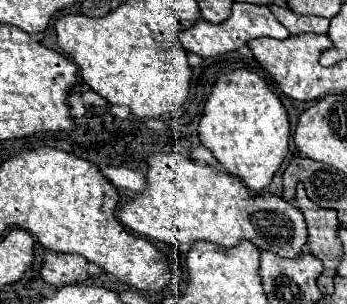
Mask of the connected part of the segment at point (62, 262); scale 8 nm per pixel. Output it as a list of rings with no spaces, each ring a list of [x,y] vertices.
[[[48,251],[44,255],[44,263],[40,267],[40,277],[46,283],[56,285],[56,287],[70,285],[70,283],[80,283],[88,277],[86,265],[88,265],[88,261],[80,255]]]

